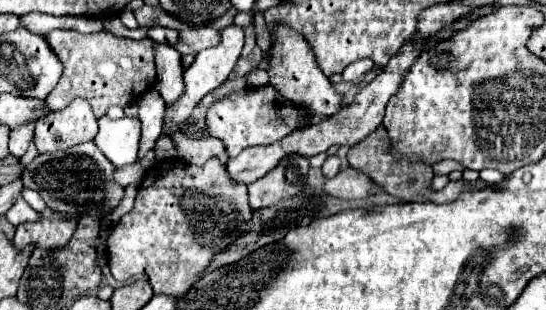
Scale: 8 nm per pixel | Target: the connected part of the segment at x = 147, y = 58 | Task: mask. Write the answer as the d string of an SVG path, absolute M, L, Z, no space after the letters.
M53 30L47 34L47 42L63 62L63 76L45 100L51 110L63 110L75 98L85 98L91 102L93 114L101 118L109 106L125 108L155 82L155 42L149 38L129 40L111 32L81 34L75 30Z

